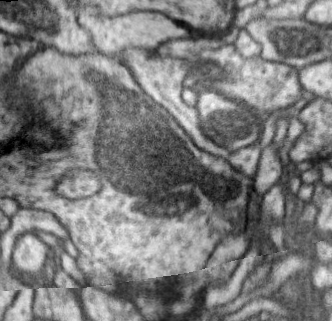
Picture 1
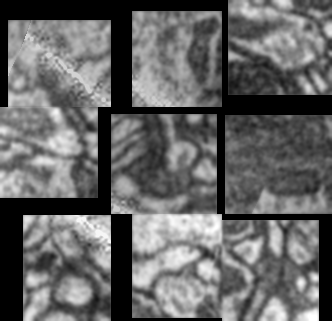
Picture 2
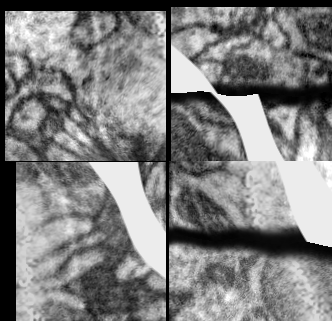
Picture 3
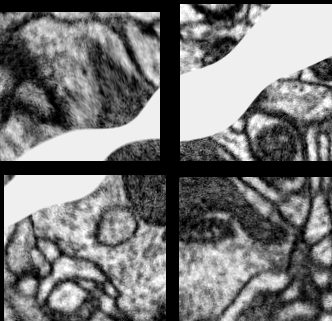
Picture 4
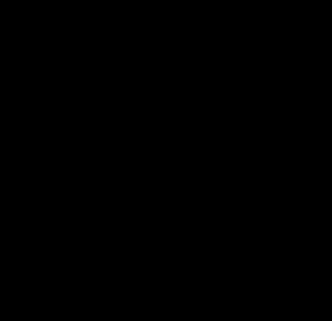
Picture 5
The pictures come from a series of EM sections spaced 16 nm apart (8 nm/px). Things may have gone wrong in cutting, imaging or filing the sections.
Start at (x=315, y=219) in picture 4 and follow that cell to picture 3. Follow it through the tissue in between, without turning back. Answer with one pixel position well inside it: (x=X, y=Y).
(x=309, y=138)

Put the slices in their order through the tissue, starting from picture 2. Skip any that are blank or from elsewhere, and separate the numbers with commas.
2, 3, 1, 4

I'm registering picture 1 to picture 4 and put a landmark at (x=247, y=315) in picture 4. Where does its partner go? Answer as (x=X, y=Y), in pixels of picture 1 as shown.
(x=251, y=278)

